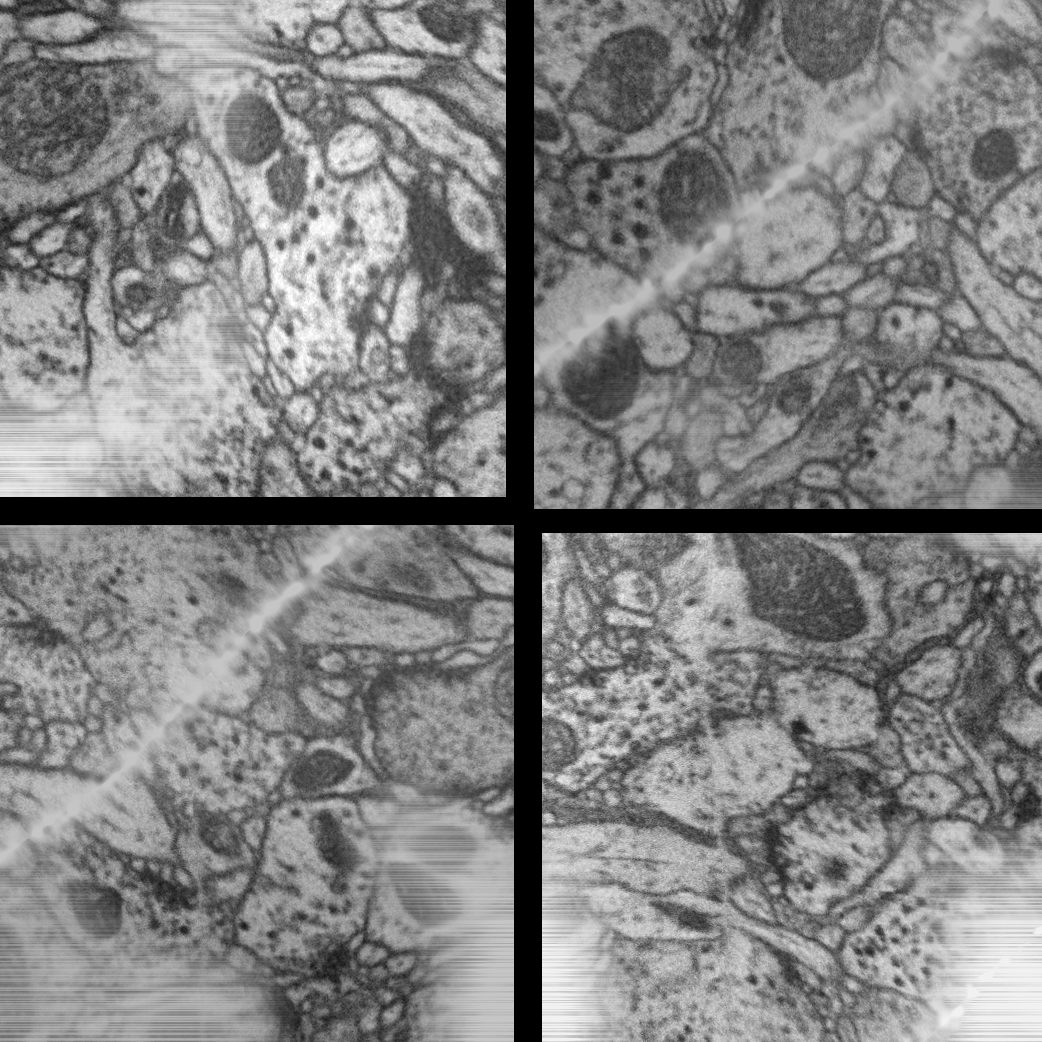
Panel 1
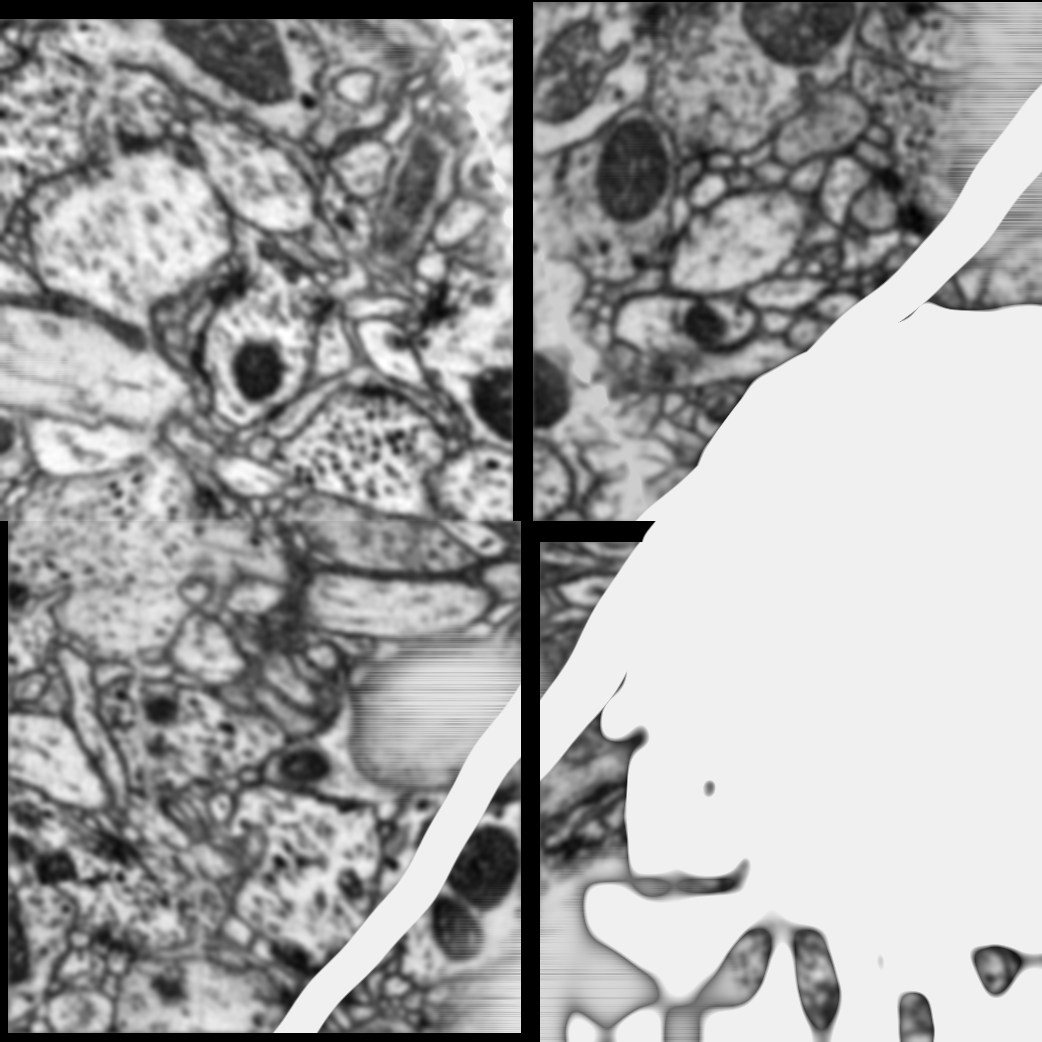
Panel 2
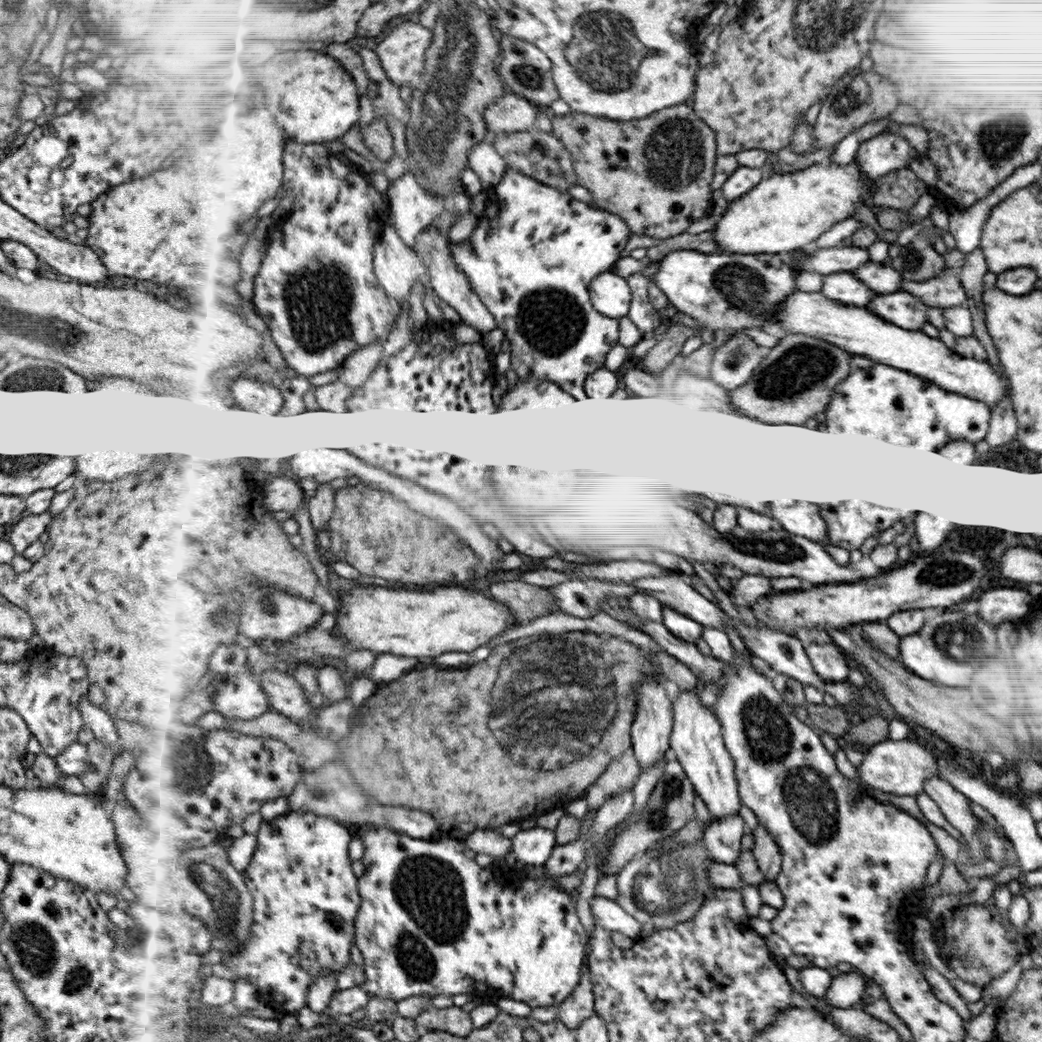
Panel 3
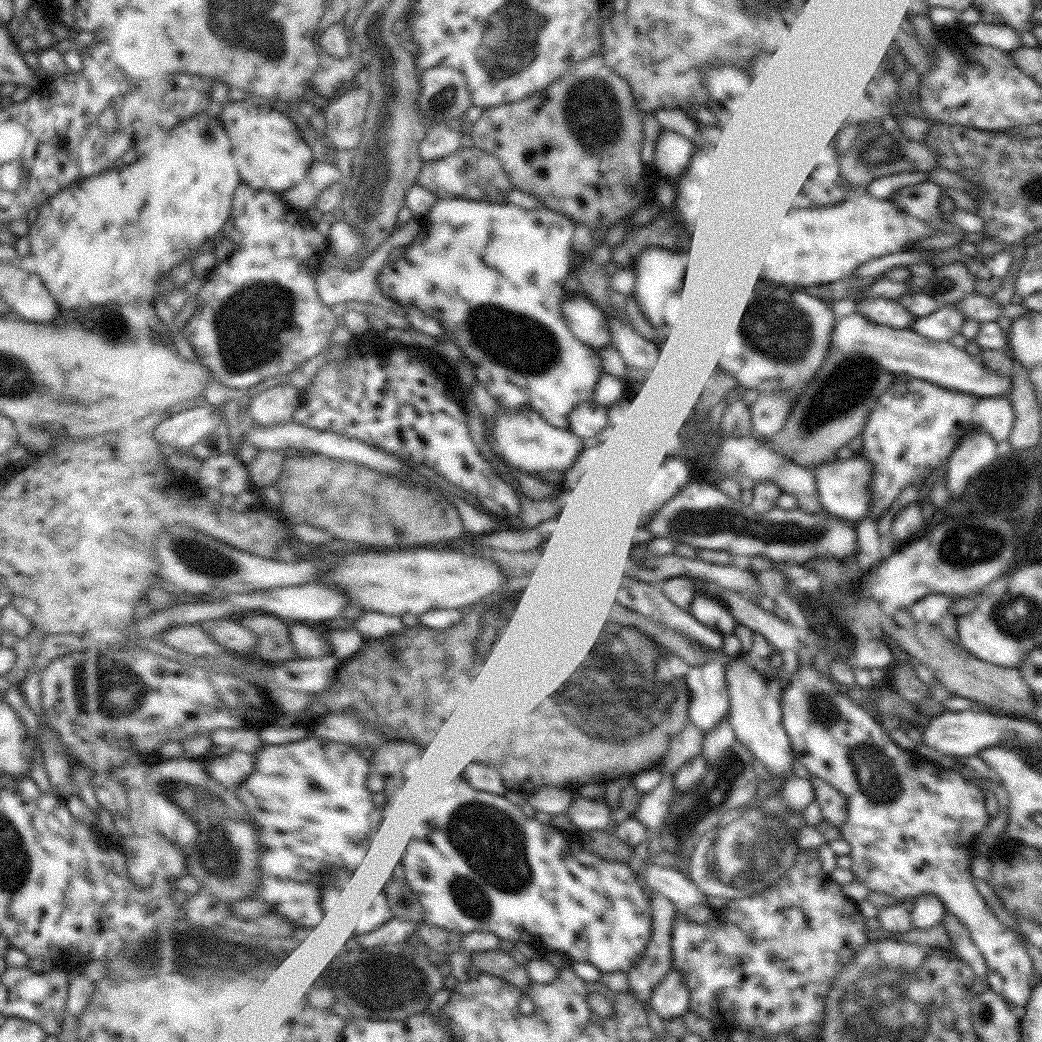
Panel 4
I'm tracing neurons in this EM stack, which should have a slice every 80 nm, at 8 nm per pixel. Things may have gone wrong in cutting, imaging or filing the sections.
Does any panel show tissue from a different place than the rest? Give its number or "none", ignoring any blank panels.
none

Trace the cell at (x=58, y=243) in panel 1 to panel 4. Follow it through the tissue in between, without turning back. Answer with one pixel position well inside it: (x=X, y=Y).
(x=585, y=814)

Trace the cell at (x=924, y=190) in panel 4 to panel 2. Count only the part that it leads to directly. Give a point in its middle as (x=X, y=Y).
(x=846, y=175)

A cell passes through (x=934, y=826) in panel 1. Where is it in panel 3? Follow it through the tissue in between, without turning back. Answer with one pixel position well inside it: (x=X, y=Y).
(x=444, y=275)

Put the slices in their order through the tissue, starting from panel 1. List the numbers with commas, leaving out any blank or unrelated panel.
1, 2, 3, 4

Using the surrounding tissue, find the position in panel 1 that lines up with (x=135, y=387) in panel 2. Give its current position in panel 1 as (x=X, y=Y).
(x=706, y=870)

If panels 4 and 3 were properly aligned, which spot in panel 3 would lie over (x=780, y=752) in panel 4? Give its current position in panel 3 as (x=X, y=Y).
(x=718, y=775)

